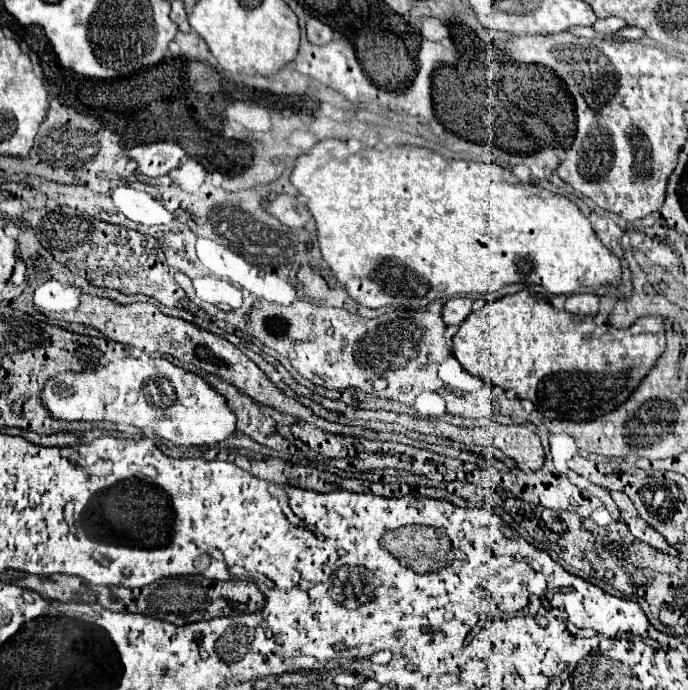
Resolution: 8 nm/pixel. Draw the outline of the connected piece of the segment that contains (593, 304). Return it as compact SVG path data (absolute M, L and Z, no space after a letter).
M572 294L564 302L564 310L574 314L590 314L594 316L598 312L600 298L596 294Z

